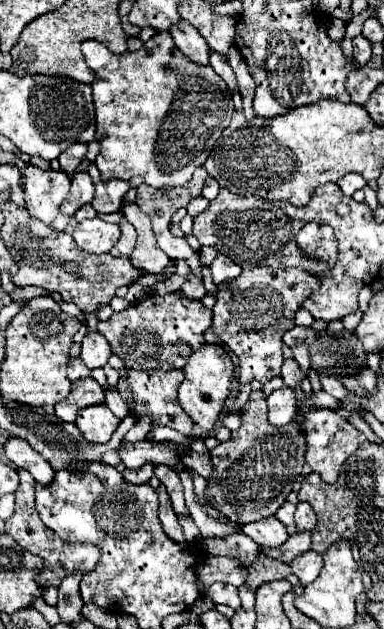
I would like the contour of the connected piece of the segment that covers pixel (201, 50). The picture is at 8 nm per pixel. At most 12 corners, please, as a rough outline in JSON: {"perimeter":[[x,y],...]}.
{"perimeter":[[193,25],[169,29],[175,45],[197,65],[211,49]]}

